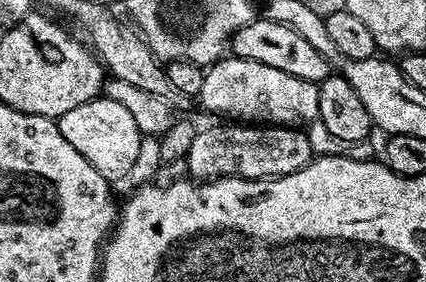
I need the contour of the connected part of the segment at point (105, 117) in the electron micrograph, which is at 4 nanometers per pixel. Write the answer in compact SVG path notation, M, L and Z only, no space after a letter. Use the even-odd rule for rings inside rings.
M97 96L78 108L70 108L59 120L62 136L74 144L74 148L103 177L109 180L124 180L134 160L137 159L141 130L118 100Z

